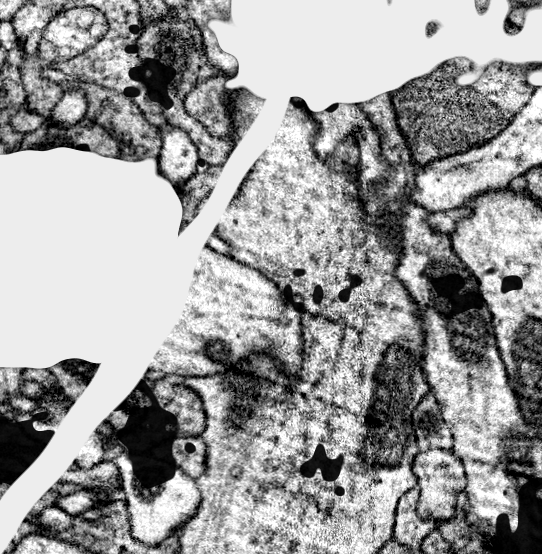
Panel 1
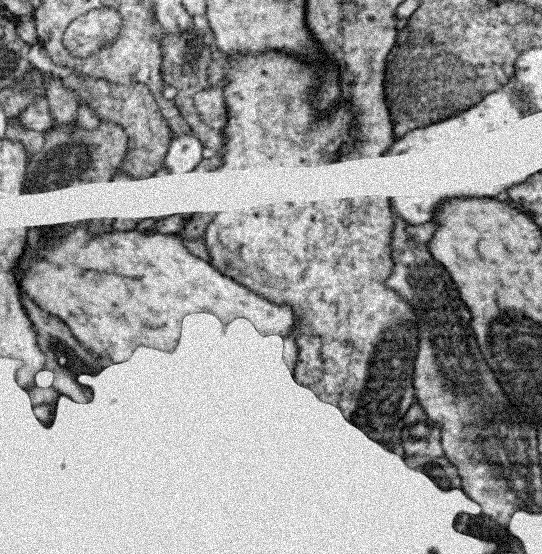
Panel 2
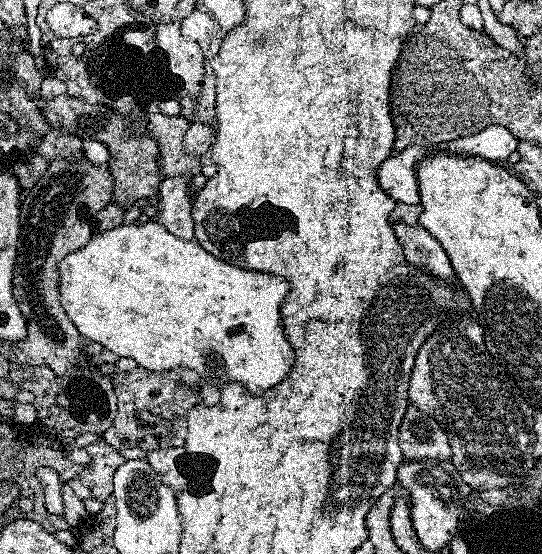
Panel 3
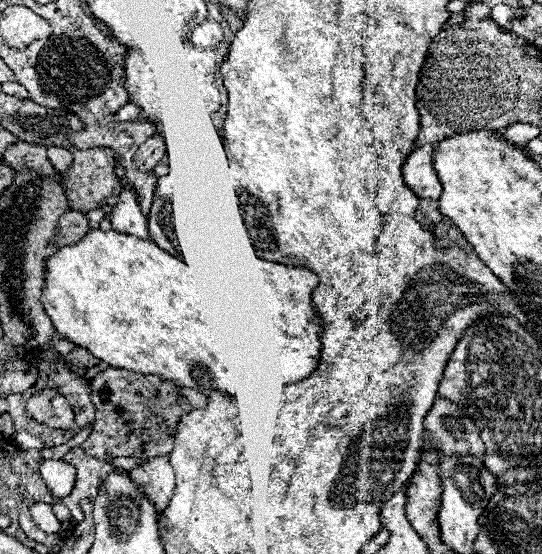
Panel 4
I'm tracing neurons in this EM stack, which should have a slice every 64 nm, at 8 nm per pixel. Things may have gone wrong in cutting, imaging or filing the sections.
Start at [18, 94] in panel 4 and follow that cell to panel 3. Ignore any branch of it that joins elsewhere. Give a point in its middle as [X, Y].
[51, 87]

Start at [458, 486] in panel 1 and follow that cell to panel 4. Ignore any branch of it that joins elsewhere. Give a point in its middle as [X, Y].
[467, 487]

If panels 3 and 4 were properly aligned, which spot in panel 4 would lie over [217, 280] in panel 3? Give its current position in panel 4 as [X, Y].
[181, 281]

